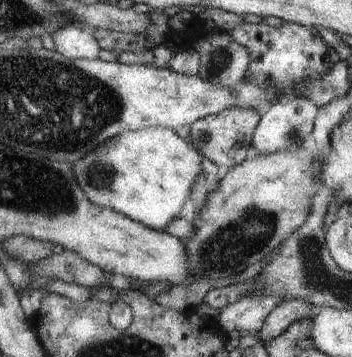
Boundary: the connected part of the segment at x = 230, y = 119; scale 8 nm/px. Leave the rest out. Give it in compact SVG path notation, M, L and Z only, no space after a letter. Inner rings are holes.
M226 108L218 114L204 116L193 122L189 135L192 144L196 144L196 148L200 148L200 152L204 152L206 158L212 160L218 167L226 166L231 169L248 158L246 156L248 148L254 145L255 131L262 118L258 110L252 108Z

